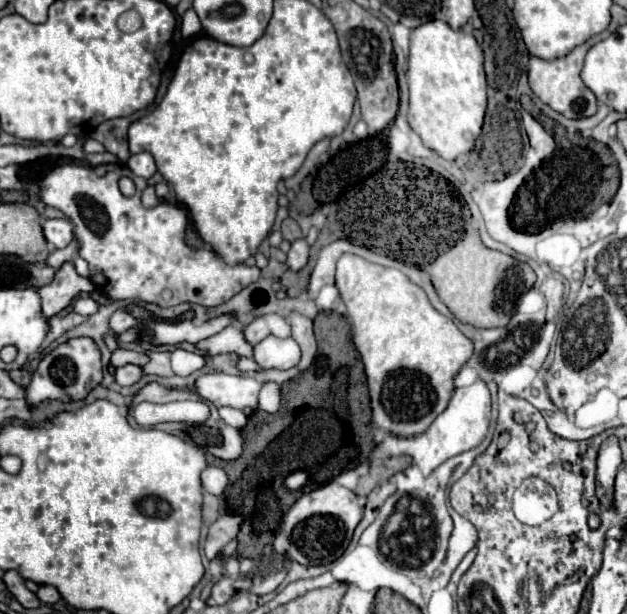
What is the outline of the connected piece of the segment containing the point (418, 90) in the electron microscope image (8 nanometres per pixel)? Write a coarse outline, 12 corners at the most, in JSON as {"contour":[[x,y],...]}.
{"contour":[[411,30],[409,126],[445,160],[487,108],[473,34]]}

